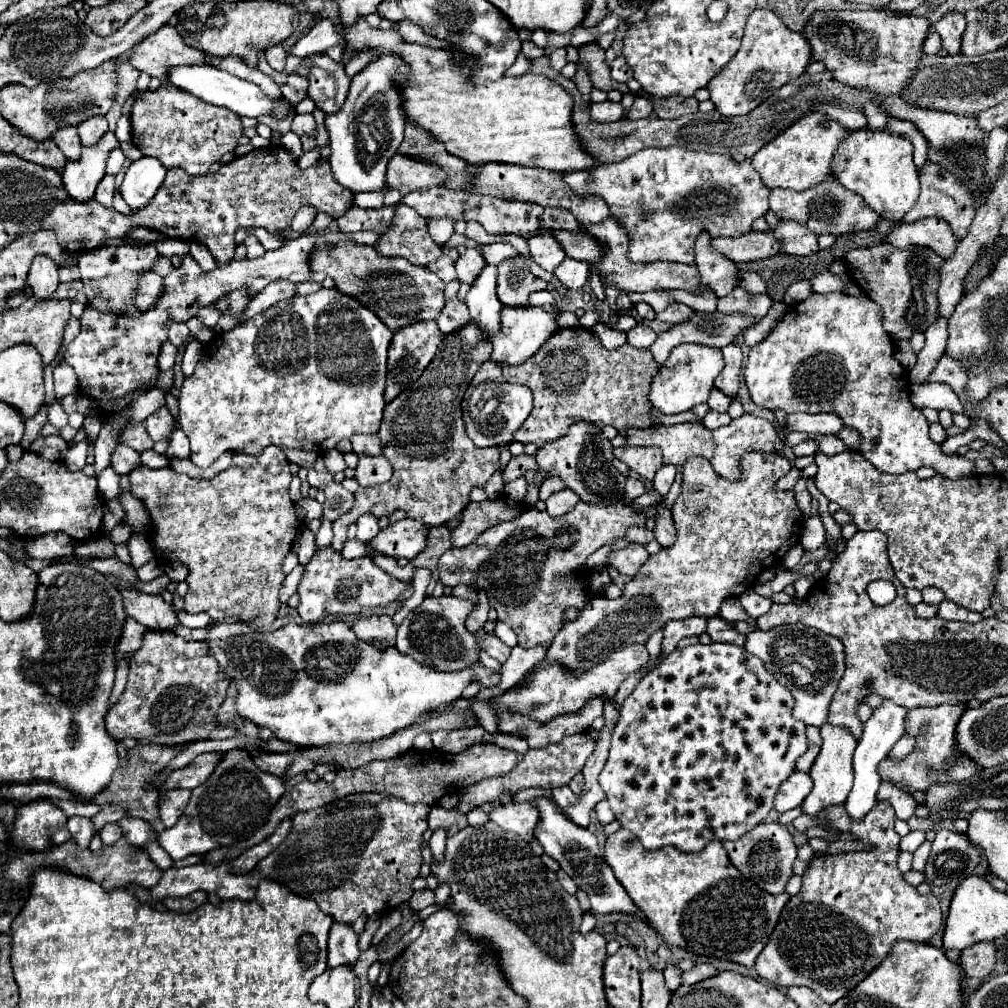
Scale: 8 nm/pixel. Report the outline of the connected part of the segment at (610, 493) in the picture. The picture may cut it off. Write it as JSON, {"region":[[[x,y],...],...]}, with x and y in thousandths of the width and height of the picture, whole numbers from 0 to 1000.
{"region":[[[572,417],[564,423],[564,429],[549,438],[539,440],[531,450],[533,466],[521,470],[523,478],[531,478],[531,470],[539,468],[541,474],[557,474],[561,484],[572,488],[578,498],[592,502],[620,500],[620,472],[608,462],[608,442],[598,433],[596,425],[582,417]]]}

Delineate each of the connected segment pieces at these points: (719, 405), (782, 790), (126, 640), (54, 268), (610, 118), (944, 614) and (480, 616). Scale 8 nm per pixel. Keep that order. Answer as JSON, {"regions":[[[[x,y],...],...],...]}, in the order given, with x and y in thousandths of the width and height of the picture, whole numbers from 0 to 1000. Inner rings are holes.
{"regions":[[[[711,385],[705,387],[705,393],[703,393],[703,397],[701,397],[703,405],[705,405],[705,407],[711,407],[711,409],[721,409],[723,399],[725,399],[725,395],[723,395],[721,391],[715,391],[715,387],[711,387]]],[[[789,764],[775,780],[773,780],[773,786],[769,790],[769,802],[773,806],[781,806],[789,800],[793,800],[799,790],[805,786],[805,770],[801,766],[795,766],[795,764]]],[[[126,613],[124,621],[122,621],[122,629],[120,629],[120,637],[118,637],[118,649],[116,649],[116,655],[120,655],[124,649],[132,651],[132,647],[140,641],[140,633],[142,633],[142,627],[146,623],[144,621],[138,621],[138,617],[134,617],[134,613]]],[[[35,254],[31,268],[29,268],[29,276],[27,276],[27,284],[33,286],[33,292],[41,298],[47,298],[59,282],[59,264],[49,256],[49,254]]],[[[600,99],[596,103],[586,103],[586,117],[594,121],[610,121],[618,117],[618,103]]],[[[936,595],[932,601],[930,601],[930,611],[936,613],[936,615],[953,615],[953,617],[971,617],[975,611],[971,607],[963,607],[955,601],[949,601],[947,597],[941,597],[941,595]]],[[[471,585],[473,587],[473,591],[475,591],[475,599],[471,601],[471,605],[463,611],[463,617],[461,617],[461,621],[463,621],[463,625],[465,627],[471,627],[471,625],[475,625],[481,617],[483,617],[483,607],[485,607],[485,595],[483,595],[483,589],[481,589],[481,585]]]]}

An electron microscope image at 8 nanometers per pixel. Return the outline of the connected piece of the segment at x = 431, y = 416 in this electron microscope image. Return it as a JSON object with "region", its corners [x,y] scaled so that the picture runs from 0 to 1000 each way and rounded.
{"region":[[[467,317],[457,327],[443,331],[428,363],[424,363],[408,385],[382,403],[376,435],[380,438],[380,452],[390,462],[390,472],[382,480],[352,488],[350,504],[330,518],[328,544],[332,548],[338,548],[344,524],[364,508],[376,514],[386,512],[390,506],[402,506],[404,514],[416,516],[422,522],[438,522],[463,502],[469,484],[479,484],[489,468],[495,466],[495,442],[469,442],[457,415],[459,391],[475,359],[481,359],[487,351],[487,341],[479,331]]]}

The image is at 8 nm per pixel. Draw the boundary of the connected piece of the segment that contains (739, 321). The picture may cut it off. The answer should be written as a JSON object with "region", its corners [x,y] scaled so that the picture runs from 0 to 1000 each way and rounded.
{"region":[[[691,310],[678,321],[658,329],[652,333],[650,341],[644,345],[650,359],[656,363],[662,359],[664,349],[678,341],[678,339],[689,339],[689,341],[701,341],[707,345],[717,345],[727,339],[727,335],[749,321],[749,317],[743,317],[735,312],[715,312],[715,310]]]}

